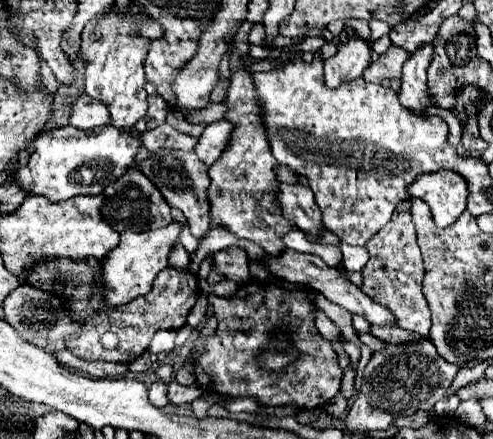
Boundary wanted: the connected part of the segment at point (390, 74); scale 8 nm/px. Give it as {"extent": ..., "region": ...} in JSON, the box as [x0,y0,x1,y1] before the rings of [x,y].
{"extent":[363,47,407,91],"region":[[[389,47],[377,61],[373,61],[367,71],[363,71],[363,79],[369,83],[379,83],[393,91],[401,87],[401,69],[407,61],[407,55],[399,51],[399,47]]]}

